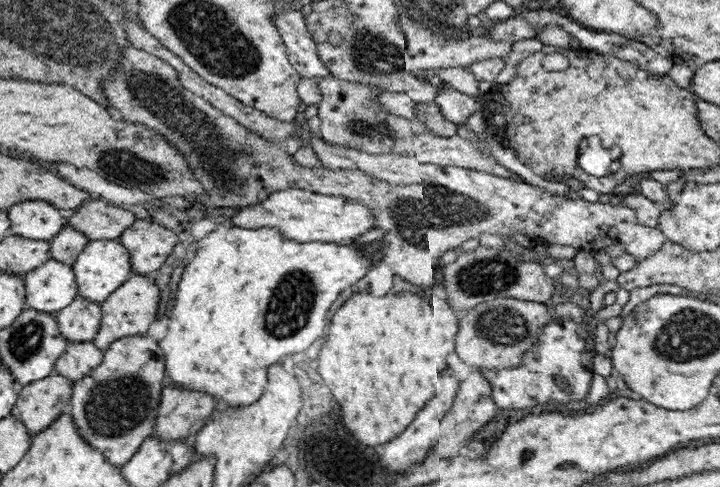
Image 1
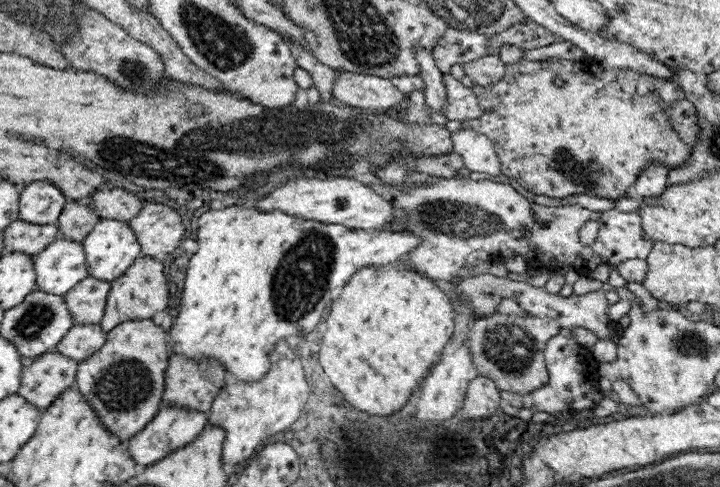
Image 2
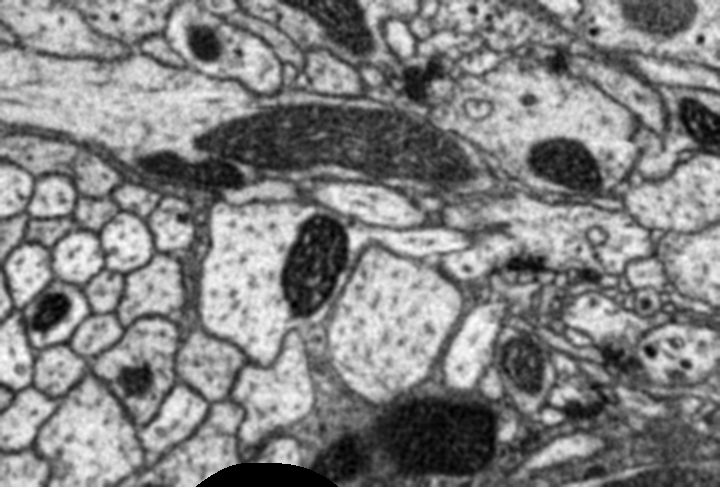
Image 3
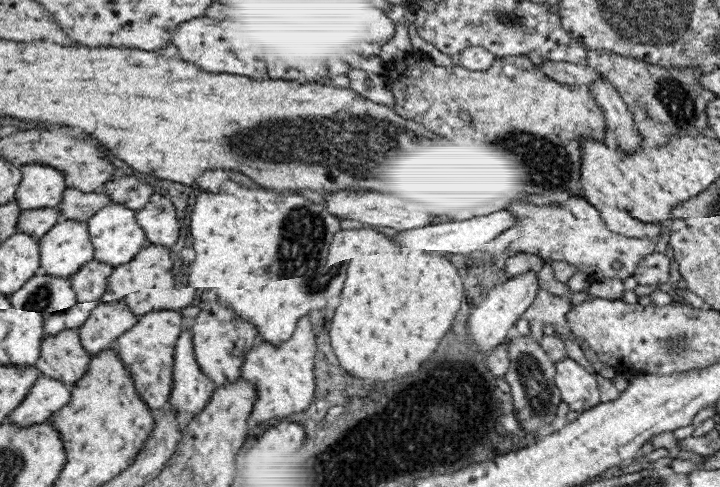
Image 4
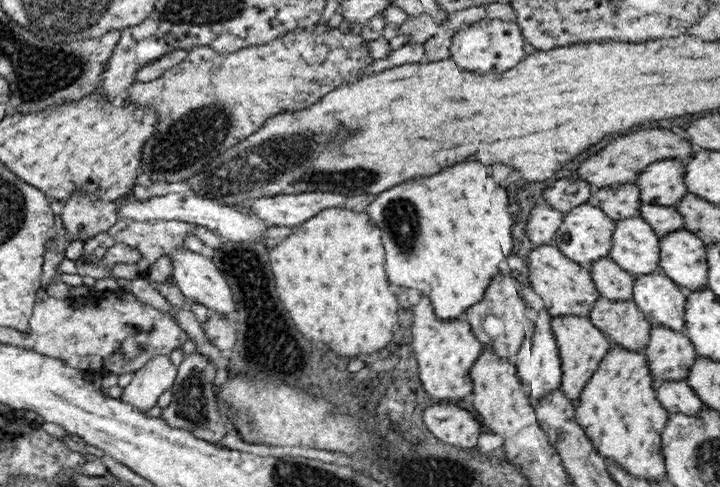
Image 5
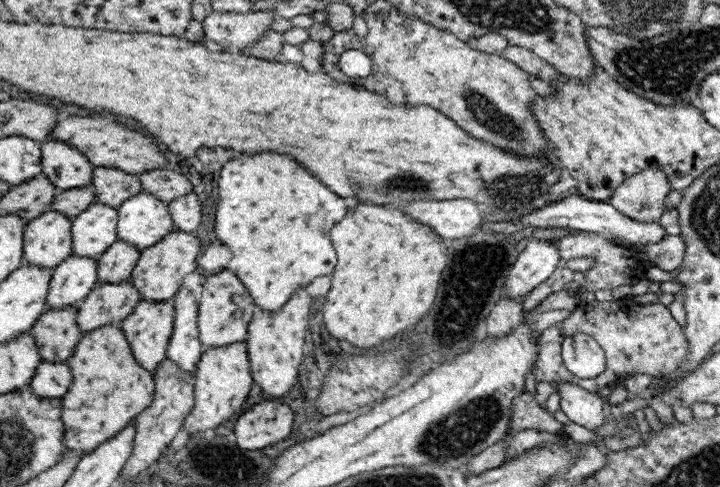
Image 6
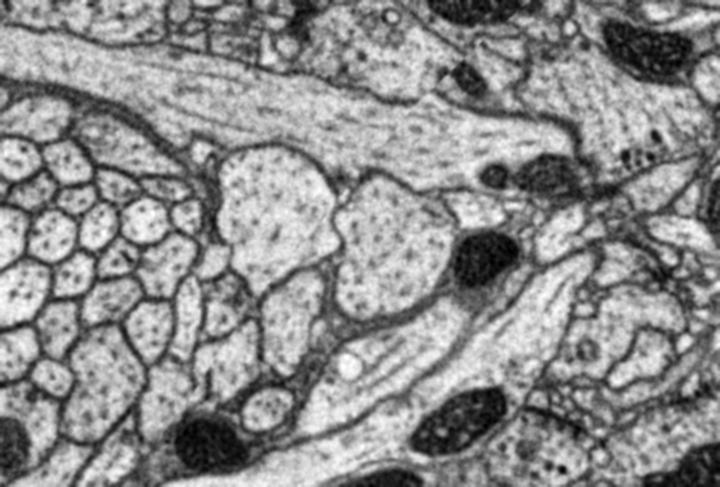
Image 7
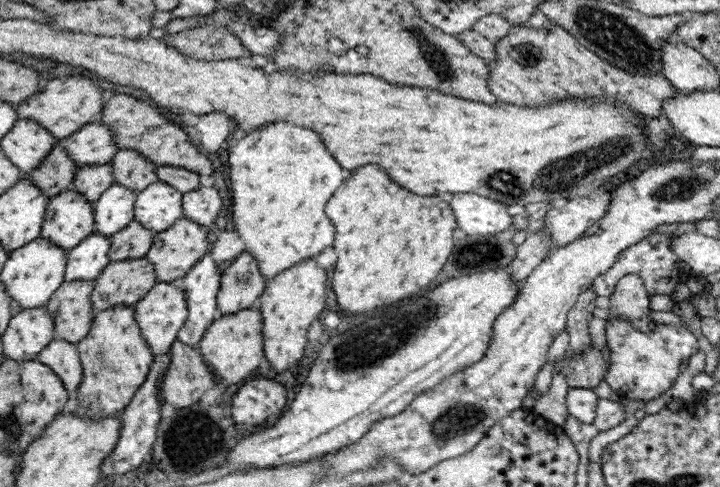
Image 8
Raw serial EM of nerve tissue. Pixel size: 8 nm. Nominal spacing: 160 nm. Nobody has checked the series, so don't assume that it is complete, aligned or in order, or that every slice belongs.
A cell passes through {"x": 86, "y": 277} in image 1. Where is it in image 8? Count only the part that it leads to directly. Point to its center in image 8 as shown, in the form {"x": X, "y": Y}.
{"x": 160, "y": 207}

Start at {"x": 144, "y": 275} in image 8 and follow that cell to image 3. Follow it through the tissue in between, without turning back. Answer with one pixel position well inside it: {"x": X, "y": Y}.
{"x": 99, "y": 334}

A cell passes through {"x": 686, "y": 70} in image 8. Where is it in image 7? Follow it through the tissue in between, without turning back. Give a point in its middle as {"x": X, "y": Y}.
{"x": 714, "y": 81}

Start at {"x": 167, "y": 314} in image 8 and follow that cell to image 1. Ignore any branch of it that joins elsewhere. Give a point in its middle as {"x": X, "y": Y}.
{"x": 117, "y": 407}

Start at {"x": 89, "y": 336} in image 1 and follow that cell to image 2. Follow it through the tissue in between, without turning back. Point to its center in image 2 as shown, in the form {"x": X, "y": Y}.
{"x": 88, "y": 301}

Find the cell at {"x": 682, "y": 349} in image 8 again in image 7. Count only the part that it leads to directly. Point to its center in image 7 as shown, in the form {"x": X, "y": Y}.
{"x": 654, "y": 352}

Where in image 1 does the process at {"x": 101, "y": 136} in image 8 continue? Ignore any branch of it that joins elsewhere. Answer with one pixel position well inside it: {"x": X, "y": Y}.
{"x": 38, "y": 220}

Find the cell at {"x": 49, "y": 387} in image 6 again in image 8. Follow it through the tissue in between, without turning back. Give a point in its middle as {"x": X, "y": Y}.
{"x": 63, "y": 357}

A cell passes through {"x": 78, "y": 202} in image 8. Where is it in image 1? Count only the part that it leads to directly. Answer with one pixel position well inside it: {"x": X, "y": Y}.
{"x": 3, "y": 299}

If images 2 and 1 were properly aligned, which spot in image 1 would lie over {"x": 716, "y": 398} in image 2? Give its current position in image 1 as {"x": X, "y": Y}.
{"x": 716, "y": 388}

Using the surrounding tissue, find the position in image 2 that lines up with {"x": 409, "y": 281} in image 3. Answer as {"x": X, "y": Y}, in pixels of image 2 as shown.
{"x": 401, "y": 280}

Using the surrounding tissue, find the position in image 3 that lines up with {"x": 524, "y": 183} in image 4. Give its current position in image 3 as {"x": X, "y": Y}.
{"x": 544, "y": 183}

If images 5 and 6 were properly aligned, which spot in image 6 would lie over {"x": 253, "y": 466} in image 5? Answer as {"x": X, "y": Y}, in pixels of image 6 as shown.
{"x": 464, "y": 473}

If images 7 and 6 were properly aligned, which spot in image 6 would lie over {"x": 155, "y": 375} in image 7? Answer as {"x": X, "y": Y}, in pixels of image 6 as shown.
{"x": 161, "y": 368}

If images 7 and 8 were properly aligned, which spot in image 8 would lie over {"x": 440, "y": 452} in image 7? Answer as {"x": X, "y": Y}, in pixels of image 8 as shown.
{"x": 434, "y": 459}

